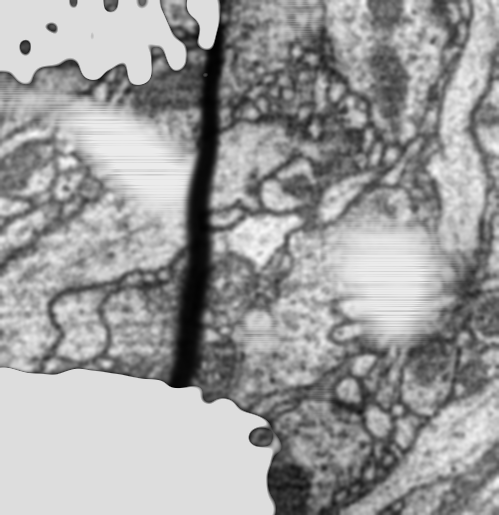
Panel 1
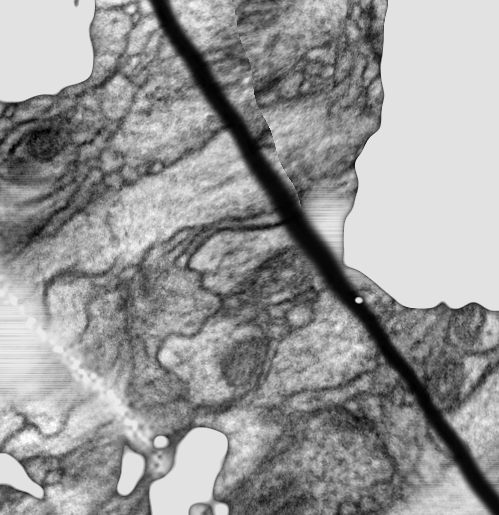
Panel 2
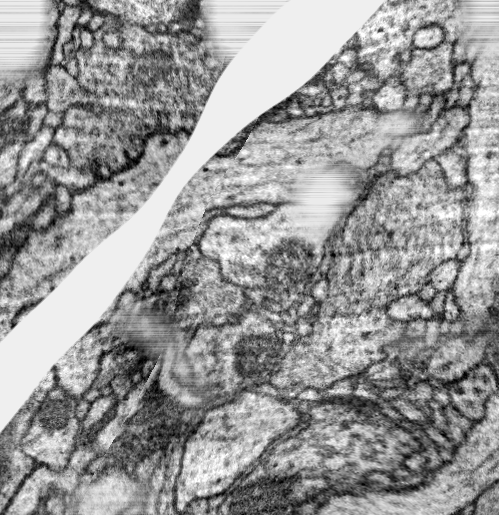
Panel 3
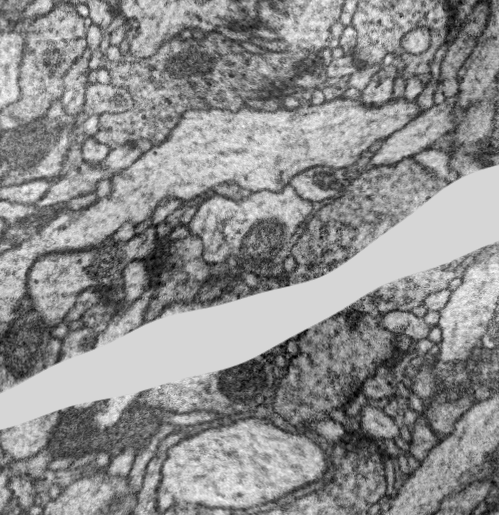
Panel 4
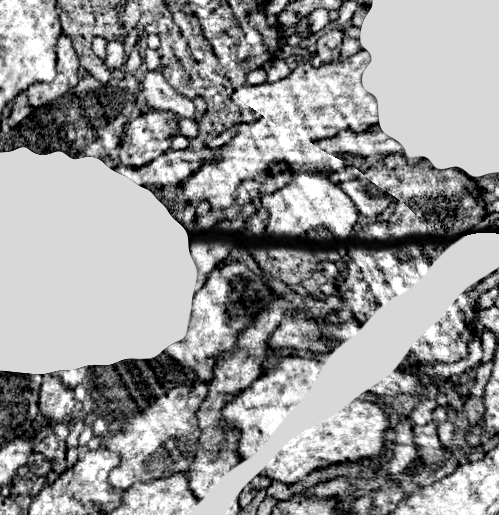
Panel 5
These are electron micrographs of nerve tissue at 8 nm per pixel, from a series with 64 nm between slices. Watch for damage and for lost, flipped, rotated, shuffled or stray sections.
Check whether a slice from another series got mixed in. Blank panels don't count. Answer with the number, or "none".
none

